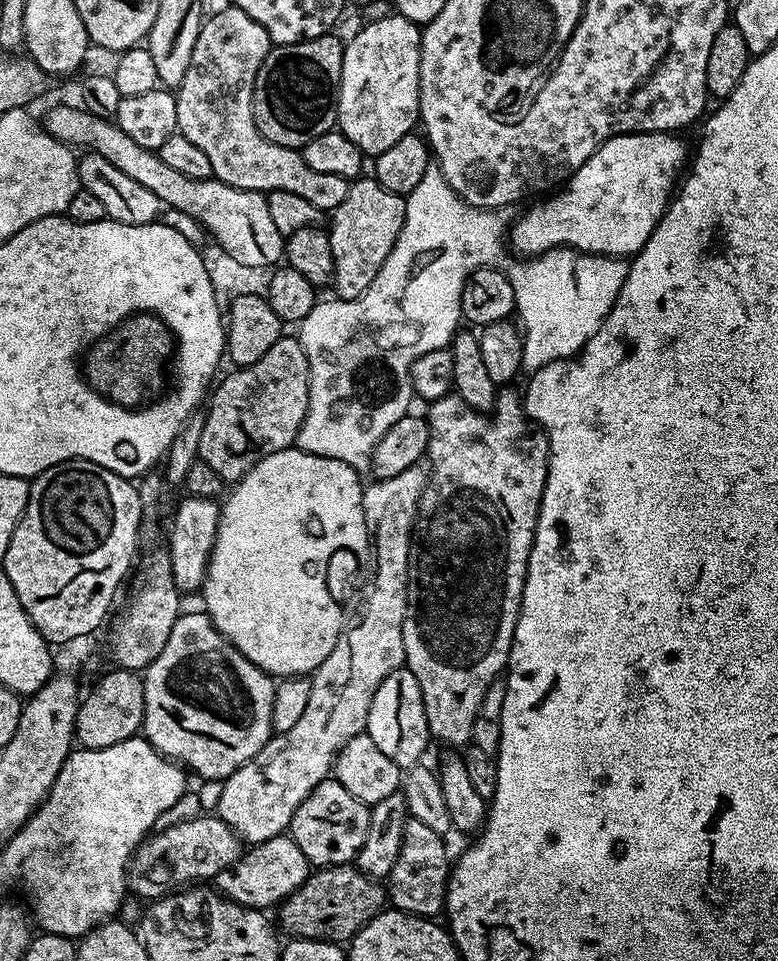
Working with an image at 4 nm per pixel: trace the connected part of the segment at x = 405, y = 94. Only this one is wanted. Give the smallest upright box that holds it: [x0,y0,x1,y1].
[336,14,421,158]

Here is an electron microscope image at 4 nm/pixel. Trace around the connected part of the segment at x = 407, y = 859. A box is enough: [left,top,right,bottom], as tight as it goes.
[386,818,450,918]

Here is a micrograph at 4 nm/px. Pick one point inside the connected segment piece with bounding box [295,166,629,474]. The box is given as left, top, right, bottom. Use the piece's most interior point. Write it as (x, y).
(360, 351)

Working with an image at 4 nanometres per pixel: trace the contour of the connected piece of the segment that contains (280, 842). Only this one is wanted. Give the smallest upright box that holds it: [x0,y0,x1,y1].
[214,834,309,910]

